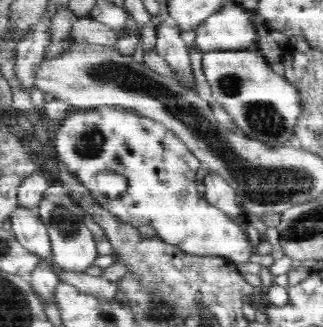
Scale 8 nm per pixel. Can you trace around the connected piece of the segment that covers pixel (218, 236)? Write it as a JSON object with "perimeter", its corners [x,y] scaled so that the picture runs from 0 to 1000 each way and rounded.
{"perimeter":[[[362,324],[313,327],[313,333],[307,333],[307,327],[294,333],[263,333],[263,339],[238,339],[238,346],[211,339],[204,355],[207,364],[195,364],[189,394],[170,407],[170,443],[164,446],[173,459],[180,498],[186,498],[186,505],[204,505],[204,517],[214,517],[211,526],[232,535],[245,554],[257,554],[257,566],[263,566],[263,572],[269,572],[269,560],[282,554],[282,541],[294,541],[294,535],[300,535],[300,529],[313,529],[313,523],[350,523],[350,529],[368,529],[368,535],[381,535],[381,541],[399,554],[393,584],[387,584],[375,602],[362,602],[362,609],[331,609],[331,602],[319,602],[319,596],[288,596],[288,609],[300,602],[300,615],[313,621],[313,633],[319,633],[319,639],[337,639],[337,645],[344,645],[344,651],[350,651],[368,676],[396,682],[412,694],[427,697],[433,688],[464,685],[467,694],[480,700],[483,719],[492,728],[520,740],[523,749],[551,752],[551,758],[567,761],[573,774],[622,783],[650,780],[653,786],[700,786],[731,810],[746,810],[746,804],[765,804],[765,798],[771,798],[771,786],[777,786],[777,780],[789,771],[789,755],[783,755],[771,740],[771,728],[765,725],[762,703],[755,697],[755,676],[709,667],[703,654],[690,651],[690,645],[678,636],[650,627],[632,602],[622,602],[616,584],[610,584],[610,563],[604,550],[610,517],[616,517],[622,505],[616,483],[604,480],[585,462],[585,453],[570,440],[570,431],[560,431],[560,422],[548,419],[542,407],[523,401],[523,394],[517,394],[498,373],[474,370],[458,358],[443,358],[437,349],[412,346],[412,336],[375,333]]]}

